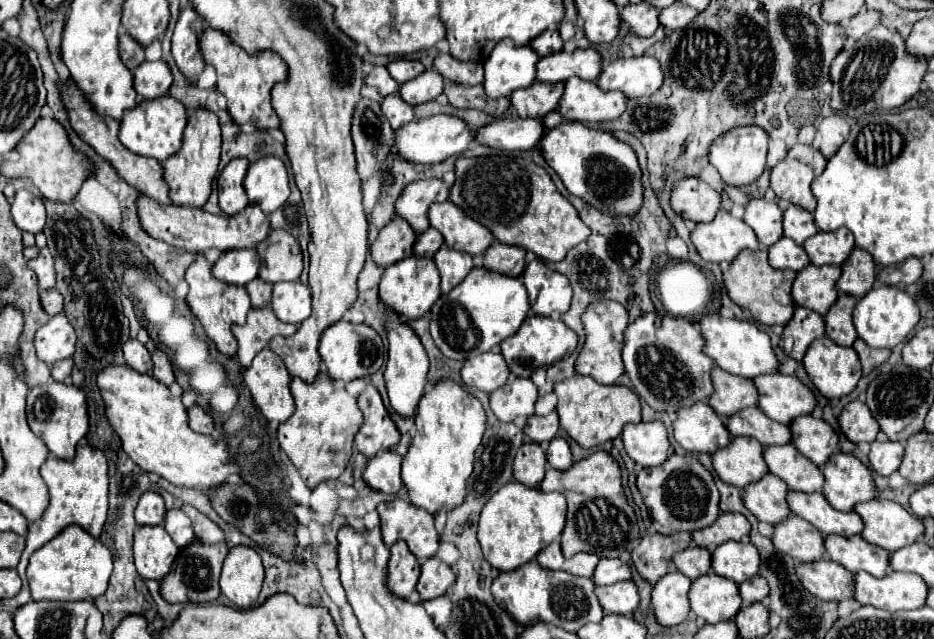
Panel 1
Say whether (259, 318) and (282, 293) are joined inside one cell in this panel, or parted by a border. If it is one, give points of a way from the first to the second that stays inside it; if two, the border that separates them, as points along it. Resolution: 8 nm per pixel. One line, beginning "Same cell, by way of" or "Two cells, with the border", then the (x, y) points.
Two cells, with the border (271, 306), (271, 308), (274, 310), (274, 315), (276, 315), (276, 317), (280, 321), (296, 325), (296, 327), (299, 328)

